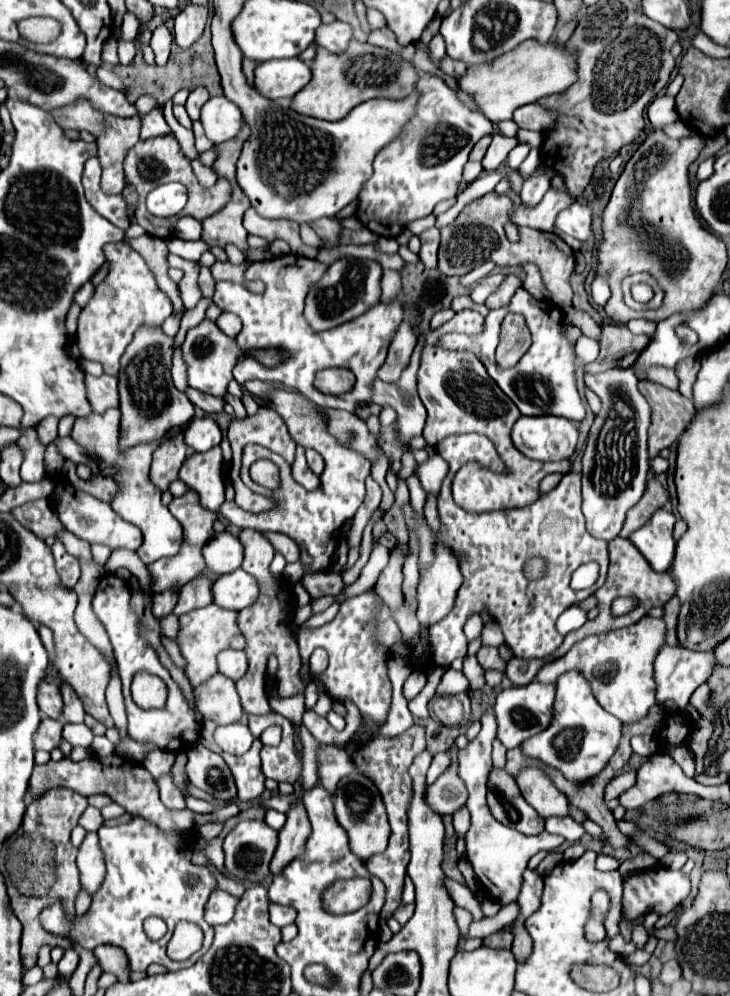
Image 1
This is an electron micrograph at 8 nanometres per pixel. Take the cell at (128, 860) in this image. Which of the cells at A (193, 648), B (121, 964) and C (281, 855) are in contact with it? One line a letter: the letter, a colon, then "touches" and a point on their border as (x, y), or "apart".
A: apart
B: touches (119, 947)
C: apart

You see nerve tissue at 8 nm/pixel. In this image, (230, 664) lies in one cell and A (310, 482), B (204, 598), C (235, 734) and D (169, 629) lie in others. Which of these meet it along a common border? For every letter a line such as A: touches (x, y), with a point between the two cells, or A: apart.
A: apart
B: apart
C: apart
D: apart

